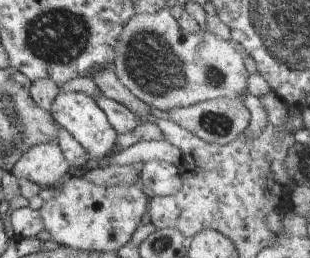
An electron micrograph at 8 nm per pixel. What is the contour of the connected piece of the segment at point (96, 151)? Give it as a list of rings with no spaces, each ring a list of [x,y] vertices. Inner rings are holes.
[[[59,91],[50,111],[55,122],[66,129],[85,148],[89,158],[107,159],[114,152],[117,132],[106,113],[97,105],[95,98],[81,92]]]

